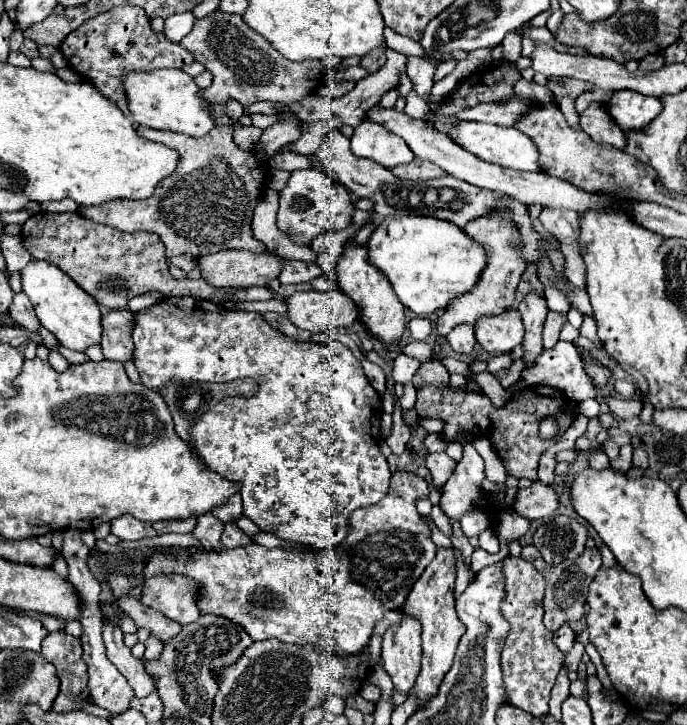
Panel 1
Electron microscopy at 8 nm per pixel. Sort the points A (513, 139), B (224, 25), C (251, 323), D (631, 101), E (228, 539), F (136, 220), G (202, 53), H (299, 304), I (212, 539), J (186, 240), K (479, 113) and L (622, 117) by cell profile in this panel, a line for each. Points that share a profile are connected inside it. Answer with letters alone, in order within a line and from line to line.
A
B G
C
D L
E
F J
H
I
K

